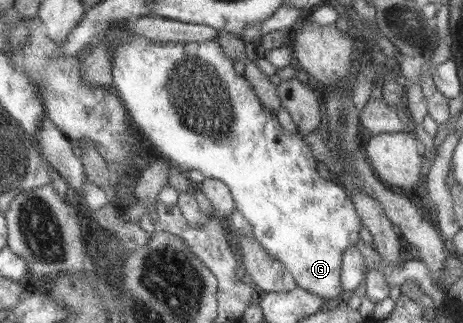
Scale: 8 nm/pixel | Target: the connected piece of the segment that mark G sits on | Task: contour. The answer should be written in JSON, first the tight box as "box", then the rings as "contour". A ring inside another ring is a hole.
{"box":[86,20,361,305],"contour":[[[126,20],[113,21],[103,33],[95,37],[86,47],[92,49],[97,46],[98,38],[105,35],[111,41],[112,48],[112,89],[116,90],[116,95],[124,100],[124,105],[128,108],[128,115],[132,116],[132,121],[143,133],[144,138],[154,148],[156,156],[162,156],[171,160],[172,165],[180,167],[183,171],[197,169],[205,178],[212,178],[225,183],[231,191],[236,208],[252,225],[252,235],[256,238],[264,249],[278,261],[281,261],[291,276],[295,279],[298,287],[305,289],[314,295],[319,295],[322,299],[327,299],[328,305],[334,304],[343,298],[343,287],[341,284],[341,263],[343,253],[349,247],[356,245],[359,237],[361,219],[354,208],[350,193],[330,176],[329,180],[324,180],[318,175],[318,158],[313,156],[312,150],[303,140],[304,135],[286,134],[284,128],[278,124],[277,116],[268,111],[262,102],[256,97],[250,82],[245,77],[240,77],[234,71],[234,61],[228,59],[217,41],[192,41],[190,43],[180,42],[160,42],[156,43],[140,34],[129,34],[123,32],[121,25]]]}

